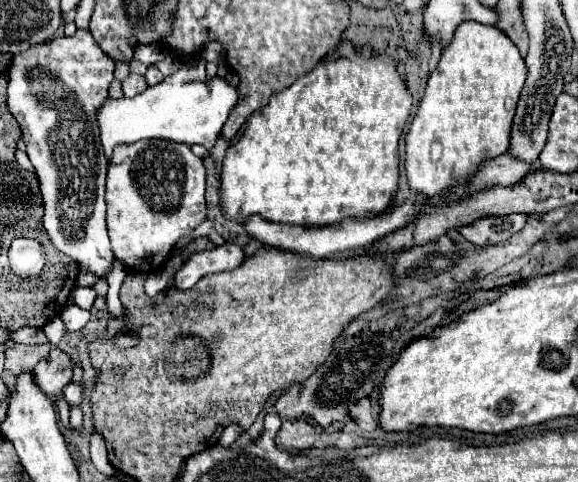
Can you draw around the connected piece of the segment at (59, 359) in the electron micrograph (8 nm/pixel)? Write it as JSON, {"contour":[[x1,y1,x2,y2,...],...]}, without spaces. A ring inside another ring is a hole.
{"contour":[[51,349,51,353,39,361,33,367,33,379,35,383,53,399,63,395,63,385,71,383,71,375,73,375,73,367,71,367,71,359,67,353,63,353,61,349]]}

